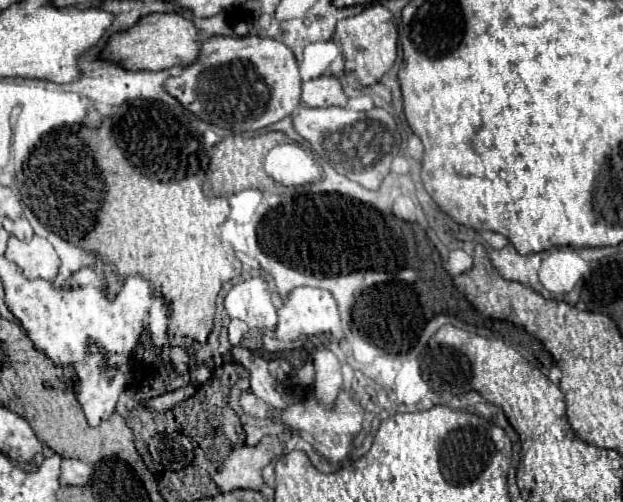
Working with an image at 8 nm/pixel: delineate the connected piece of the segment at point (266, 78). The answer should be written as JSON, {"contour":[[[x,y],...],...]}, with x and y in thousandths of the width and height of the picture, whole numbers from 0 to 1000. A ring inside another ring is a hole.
{"contour":[[[340,72],[321,92],[321,108],[308,131],[299,131],[289,151],[273,151],[263,163],[263,179],[279,191],[302,223],[308,223],[324,243],[372,259],[372,263],[404,263],[427,255],[482,207],[485,159],[478,147],[478,127],[469,100],[440,76],[417,72]]]}

